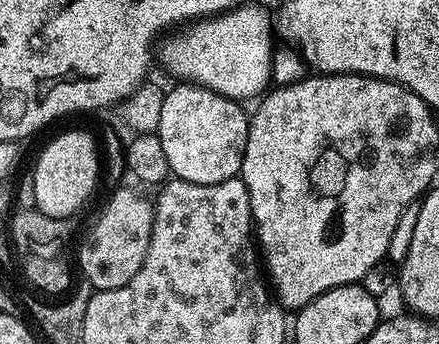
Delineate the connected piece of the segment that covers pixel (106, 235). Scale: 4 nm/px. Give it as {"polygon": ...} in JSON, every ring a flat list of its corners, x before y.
{"polygon":[[118,189,106,201,102,214,94,221,94,226,86,233,82,246,76,249,76,265,82,268,87,282,95,290,119,289,124,287,140,271,150,250,150,240,154,231,154,211,156,205,142,193,134,189]]}

